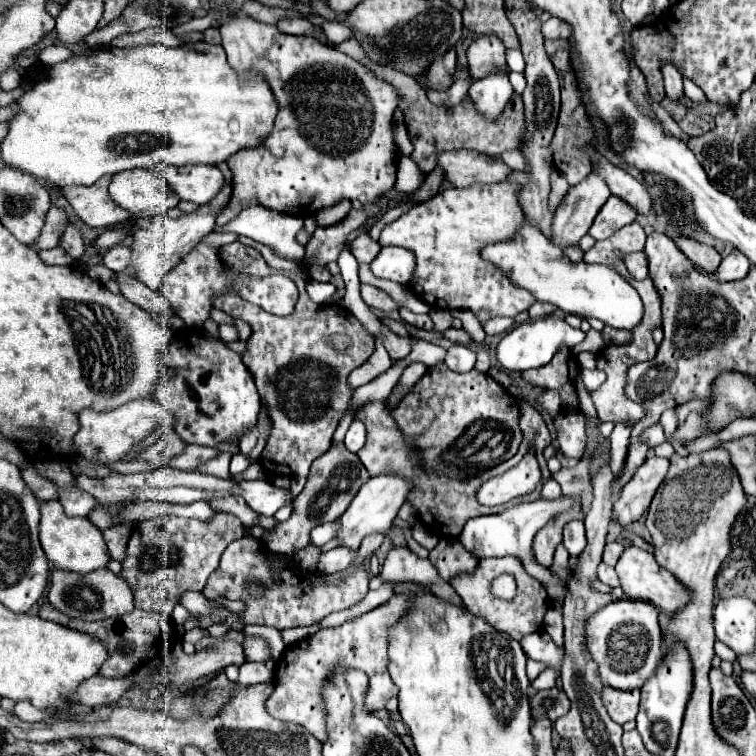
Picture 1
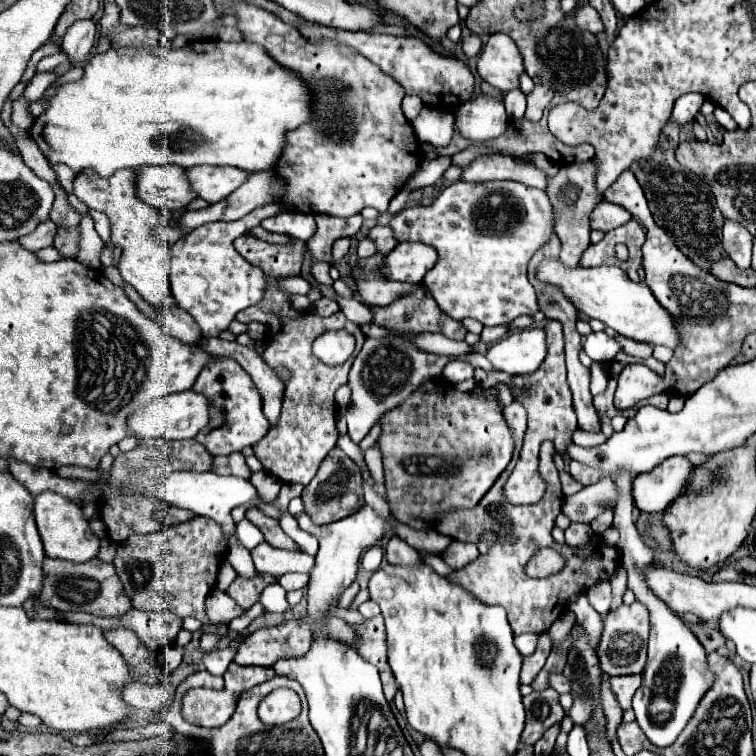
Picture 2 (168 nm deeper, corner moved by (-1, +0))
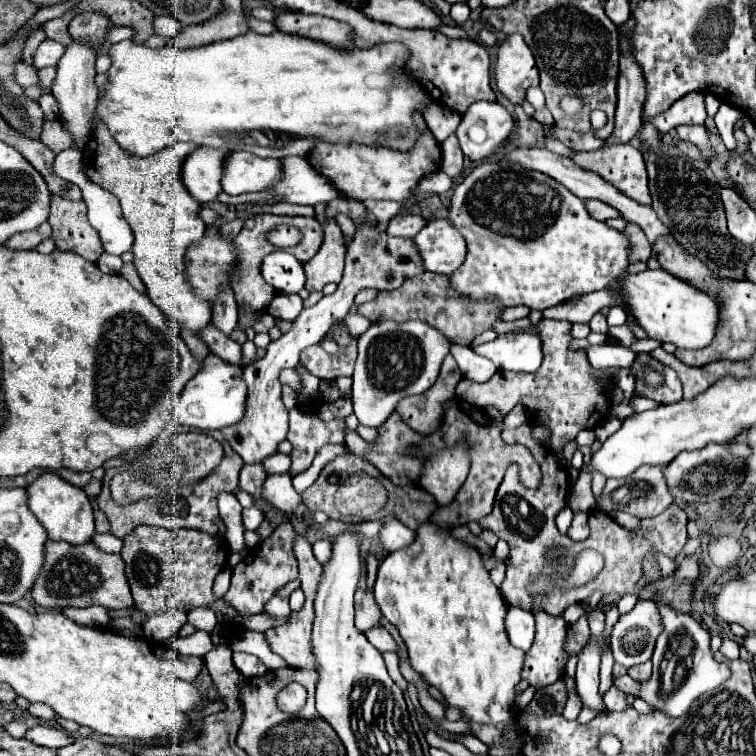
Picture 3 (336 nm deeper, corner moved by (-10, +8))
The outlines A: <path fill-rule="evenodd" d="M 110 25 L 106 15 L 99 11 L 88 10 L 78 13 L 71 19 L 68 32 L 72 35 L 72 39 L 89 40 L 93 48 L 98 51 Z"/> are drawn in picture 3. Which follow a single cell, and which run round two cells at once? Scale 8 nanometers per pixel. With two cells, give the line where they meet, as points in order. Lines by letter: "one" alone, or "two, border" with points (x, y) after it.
A: one

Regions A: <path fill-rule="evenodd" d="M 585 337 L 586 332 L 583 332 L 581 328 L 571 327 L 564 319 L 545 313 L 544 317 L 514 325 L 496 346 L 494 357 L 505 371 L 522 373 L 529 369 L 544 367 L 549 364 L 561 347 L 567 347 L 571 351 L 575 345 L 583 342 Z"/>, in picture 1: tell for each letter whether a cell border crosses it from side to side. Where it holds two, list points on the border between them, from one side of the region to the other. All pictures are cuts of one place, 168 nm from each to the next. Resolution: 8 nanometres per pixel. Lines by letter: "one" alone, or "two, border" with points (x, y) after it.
A: one

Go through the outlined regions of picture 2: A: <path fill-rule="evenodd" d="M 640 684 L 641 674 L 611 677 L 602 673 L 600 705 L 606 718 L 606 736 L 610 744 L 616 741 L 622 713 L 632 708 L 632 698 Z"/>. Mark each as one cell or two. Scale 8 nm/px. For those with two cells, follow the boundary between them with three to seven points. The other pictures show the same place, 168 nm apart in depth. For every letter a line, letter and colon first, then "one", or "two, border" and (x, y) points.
A: two, border (611, 677), (609, 679), (610, 688), (623, 710)

